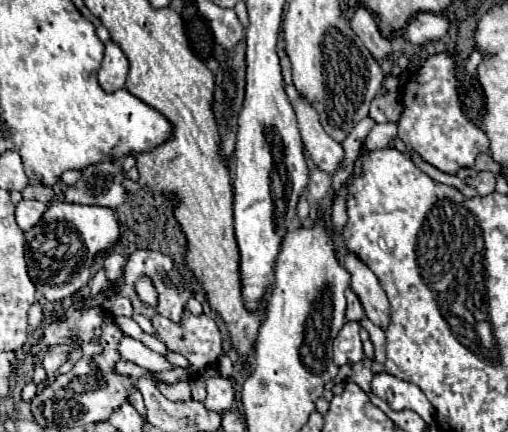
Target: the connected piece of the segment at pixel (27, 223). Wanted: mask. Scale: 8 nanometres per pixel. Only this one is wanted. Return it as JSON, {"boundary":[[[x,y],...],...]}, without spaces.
{"boundary":[[[22,199],[22,201],[16,205],[16,223],[18,223],[18,227],[20,227],[22,231],[32,229],[32,227],[40,221],[40,217],[42,217],[44,211],[46,211],[46,205],[44,205],[42,201],[36,201],[36,199],[24,201],[24,199]]]}

